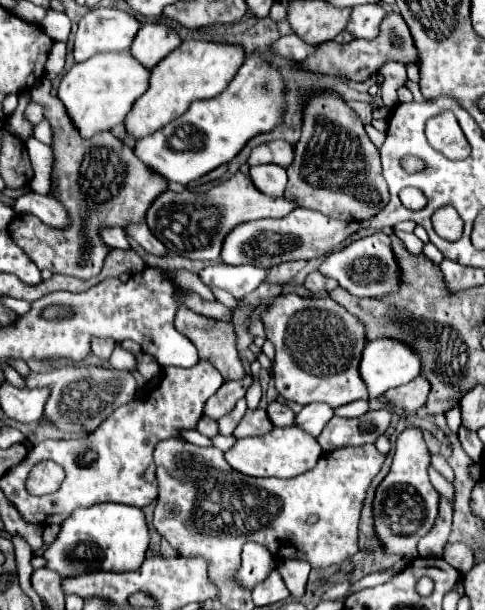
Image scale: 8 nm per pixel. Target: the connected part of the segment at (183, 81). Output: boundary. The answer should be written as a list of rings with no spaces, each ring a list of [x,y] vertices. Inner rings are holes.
[[[183,41],[171,55],[161,59],[151,69],[151,85],[147,87],[147,93],[143,95],[143,99],[135,101],[135,109],[127,113],[125,121],[127,135],[131,135],[135,141],[139,137],[147,137],[161,129],[163,125],[171,123],[175,117],[183,115],[193,101],[211,99],[219,95],[229,85],[241,63],[243,63],[241,47],[207,41]]]

